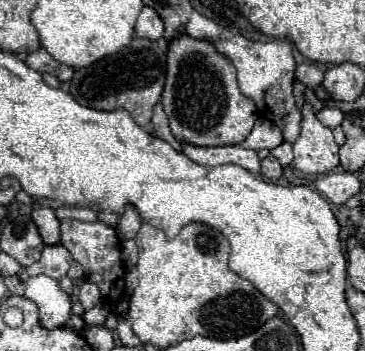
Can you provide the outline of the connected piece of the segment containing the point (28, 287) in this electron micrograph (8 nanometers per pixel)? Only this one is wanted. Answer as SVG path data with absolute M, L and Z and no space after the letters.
M48 275L30 277L24 283L24 295L38 305L40 321L44 327L54 329L66 325L66 321L70 319L72 299L66 291L62 291L56 279Z

